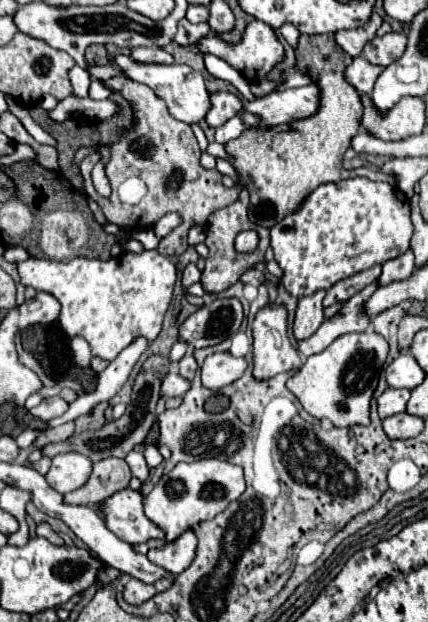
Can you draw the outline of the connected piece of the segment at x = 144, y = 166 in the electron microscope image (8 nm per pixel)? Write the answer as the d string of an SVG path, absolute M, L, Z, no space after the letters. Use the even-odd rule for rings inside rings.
M124 74L102 80L102 84L108 90L118 90L130 102L132 114L134 114L134 126L124 128L120 132L120 140L110 146L110 162L106 166L106 176L114 188L110 198L100 196L92 188L92 180L90 180L92 166L100 160L100 154L94 152L82 160L80 172L84 176L86 194L88 194L88 198L98 202L98 206L102 208L108 222L112 222L120 228L126 228L126 230L134 230L134 228L142 228L142 226L150 228L158 218L162 218L168 212L180 214L182 216L180 226L176 226L172 230L172 234L166 236L166 240L162 240L162 244L166 246L166 250L162 254L178 256L188 248L188 240L186 240L188 230L196 224L204 226L208 216L214 210L232 204L240 194L240 186L224 188L222 174L218 170L206 170L200 164L200 148L198 148L198 140L196 140L192 128L184 122L174 120L168 114L164 100L158 98L152 88L134 82L134 80L126 78ZM128 176L140 176L148 186L148 194L136 206L124 206L124 204L120 204L120 200L116 196L116 186Z

